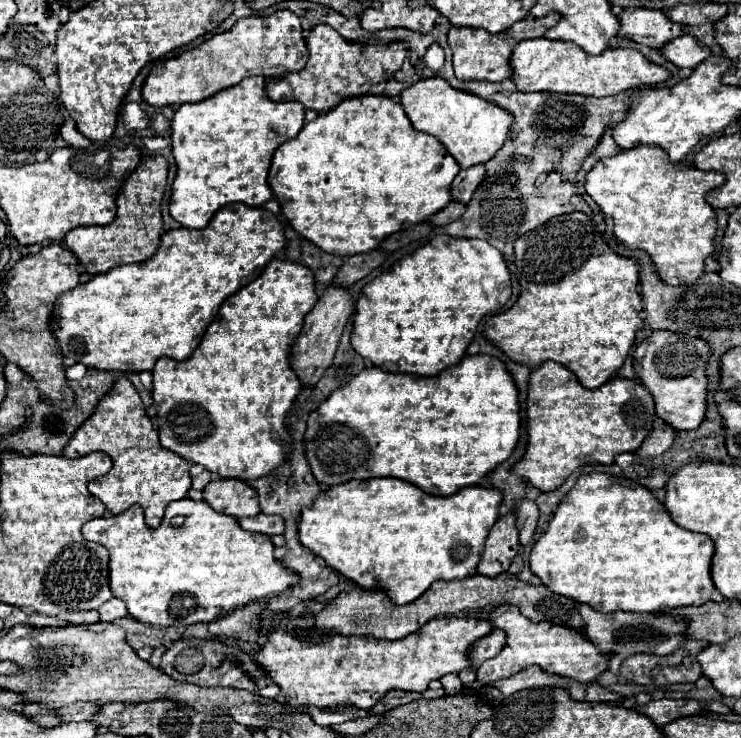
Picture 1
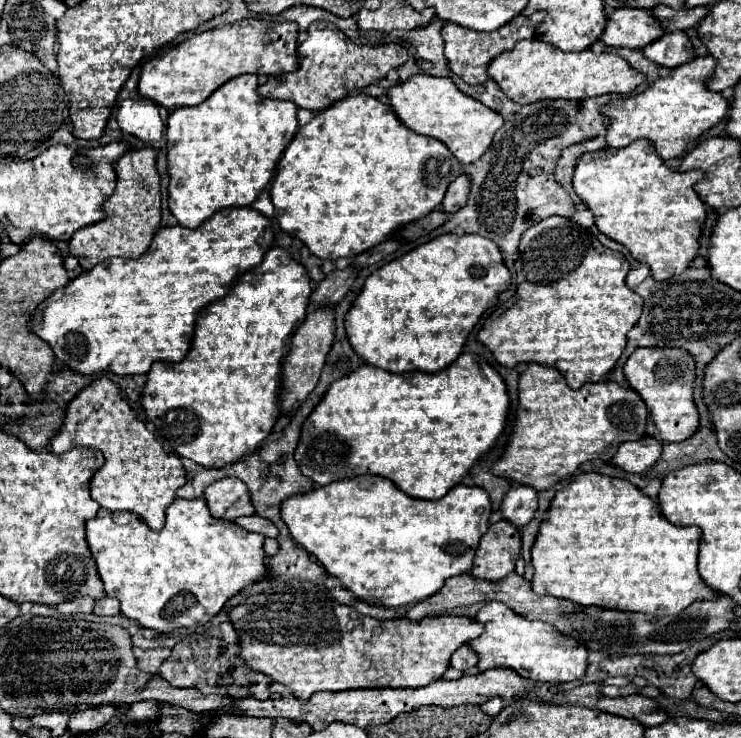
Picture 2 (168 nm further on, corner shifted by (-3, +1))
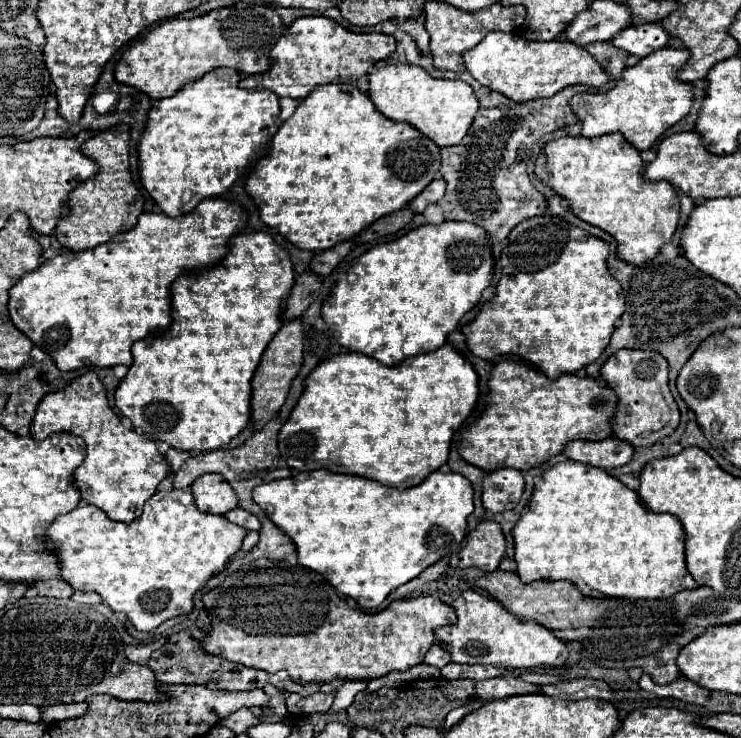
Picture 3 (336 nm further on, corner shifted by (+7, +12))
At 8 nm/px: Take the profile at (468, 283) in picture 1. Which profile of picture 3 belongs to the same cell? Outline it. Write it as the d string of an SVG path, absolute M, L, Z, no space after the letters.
M447 220L439 226L425 224L393 242L373 246L361 254L341 274L337 286L321 308L321 316L341 346L373 356L385 366L395 366L409 356L425 354L443 346L447 334L453 332L459 320L479 302L481 292L491 280L493 256L485 228L459 220Z

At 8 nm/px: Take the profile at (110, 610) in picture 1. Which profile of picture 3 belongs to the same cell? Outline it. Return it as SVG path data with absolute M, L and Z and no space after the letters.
M73 592L71 600L81 602L81 604L89 604L89 606L97 606L97 604L103 602L95 592Z

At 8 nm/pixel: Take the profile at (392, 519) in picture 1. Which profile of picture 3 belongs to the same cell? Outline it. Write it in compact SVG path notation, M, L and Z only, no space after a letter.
M329 470L299 472L297 476L267 482L253 488L255 504L281 528L295 544L301 566L325 576L333 588L353 598L363 610L377 608L389 592L419 576L427 566L461 548L467 532L467 516L473 512L471 482L455 472L433 472L419 486L397 490L375 480L333 474Z

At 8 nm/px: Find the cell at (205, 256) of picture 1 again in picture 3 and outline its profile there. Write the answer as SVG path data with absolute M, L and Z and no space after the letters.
M219 198L203 200L193 212L177 218L143 212L137 226L113 236L107 244L95 246L93 250L61 252L45 260L37 270L27 272L9 290L9 318L15 328L47 352L63 372L83 366L131 366L133 342L145 338L147 332L165 332L171 326L169 288L175 278L181 274L195 274L221 260L227 254L229 238L245 226L245 220L247 216L237 204Z

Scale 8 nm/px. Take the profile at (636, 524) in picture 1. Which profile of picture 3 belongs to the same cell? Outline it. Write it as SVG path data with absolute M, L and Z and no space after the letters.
M563 460L557 466L547 468L541 476L535 476L535 488L533 496L529 500L527 510L519 518L519 522L513 528L513 546L515 546L515 562L517 562L517 574L523 582L535 582L535 580L569 580L573 582L581 592L593 598L629 598L629 600L639 600L639 598L669 598L681 590L693 590L697 588L697 582L691 578L691 574L685 568L685 536L683 536L683 526L681 522L671 516L671 514L655 514L639 502L637 492L629 490L625 484L621 484L617 478L609 476L605 470L599 468L589 468L585 464L575 464L575 460Z

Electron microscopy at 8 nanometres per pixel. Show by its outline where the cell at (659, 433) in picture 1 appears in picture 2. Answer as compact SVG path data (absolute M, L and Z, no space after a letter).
M643 437L639 441L627 441L627 443L619 445L619 451L611 459L611 463L623 471L641 473L641 471L649 469L659 459L661 447L663 447L663 443L655 437Z

